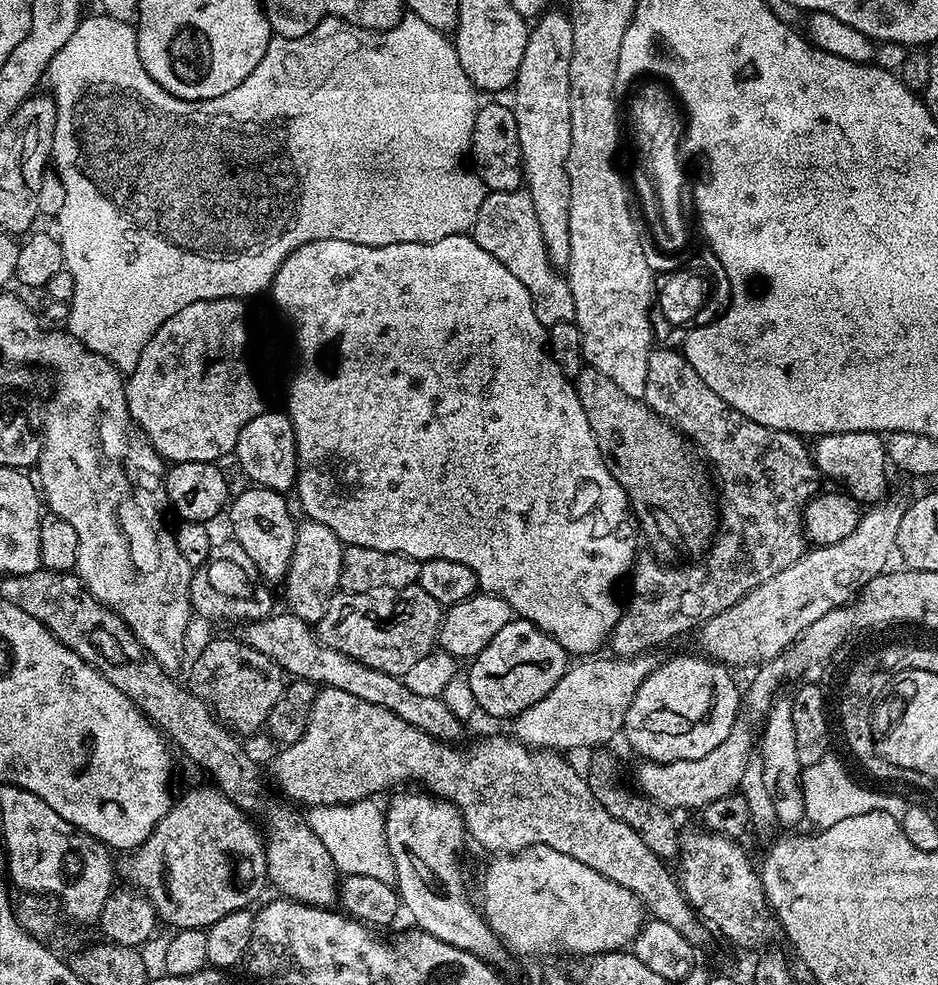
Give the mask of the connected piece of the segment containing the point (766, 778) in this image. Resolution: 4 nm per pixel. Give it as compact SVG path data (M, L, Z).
M777 695L763 717L764 729L758 736L758 751L762 756L763 781L774 802L774 811L781 825L801 823L805 819L801 782L802 761L795 738L792 702L787 695Z

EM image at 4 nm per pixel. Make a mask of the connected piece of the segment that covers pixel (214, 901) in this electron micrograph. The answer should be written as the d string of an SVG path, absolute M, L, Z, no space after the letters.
M215 786L209 788L196 788L193 792L188 792L184 797L177 799L172 807L168 810L168 815L160 820L160 825L155 828L150 834L150 838L146 838L146 842L141 844L139 848L135 849L134 854L124 854L118 860L118 872L125 876L129 885L135 886L139 891L144 893L144 896L154 906L157 917L161 921L164 920L168 924L173 924L173 929L179 930L182 928L202 928L207 930L214 922L218 922L218 918L226 918L226 914L230 914L239 908L251 909L252 903L259 898L264 892L264 887L269 887L270 881L268 879L268 863L266 862L266 850L264 849L264 837L261 829L256 828L252 824L248 813L241 810L238 805L230 798L226 798L226 794L220 791Z

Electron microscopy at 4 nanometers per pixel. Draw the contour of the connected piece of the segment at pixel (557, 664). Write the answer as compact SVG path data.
M513 618L498 630L498 634L494 634L486 650L471 657L469 664L472 665L466 669L466 675L470 690L474 690L477 709L488 716L515 718L558 686L570 667L570 656L553 636L546 634L537 624Z

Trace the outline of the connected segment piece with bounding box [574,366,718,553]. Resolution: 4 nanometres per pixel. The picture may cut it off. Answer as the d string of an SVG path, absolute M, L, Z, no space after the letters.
M585 366L574 377L574 383L604 465L626 490L628 503L648 500L648 504L660 504L676 520L676 528L684 532L683 547L703 553L718 531L718 504L712 501L714 484L709 469L688 437L676 431L643 399L628 396L626 390L614 386L597 368Z

